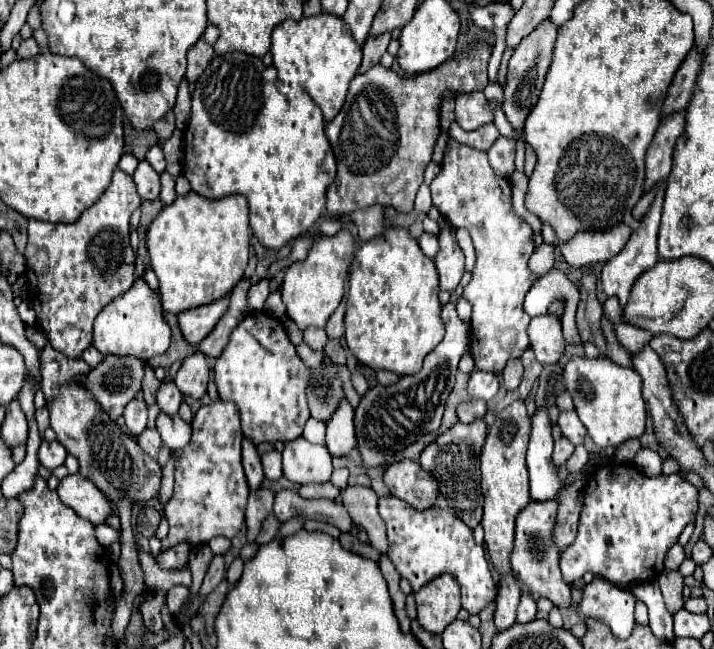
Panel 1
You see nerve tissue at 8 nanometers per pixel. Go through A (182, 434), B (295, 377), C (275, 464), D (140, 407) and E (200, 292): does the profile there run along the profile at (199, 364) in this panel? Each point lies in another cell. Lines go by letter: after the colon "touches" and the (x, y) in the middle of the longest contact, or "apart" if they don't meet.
A: apart
B: touches (211, 368)
C: apart
D: apart
E: apart

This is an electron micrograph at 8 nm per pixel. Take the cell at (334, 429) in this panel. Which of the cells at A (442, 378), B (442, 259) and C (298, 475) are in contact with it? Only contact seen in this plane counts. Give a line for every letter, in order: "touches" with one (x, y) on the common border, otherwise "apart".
A: touches (354, 429)
B: apart
C: touches (328, 452)

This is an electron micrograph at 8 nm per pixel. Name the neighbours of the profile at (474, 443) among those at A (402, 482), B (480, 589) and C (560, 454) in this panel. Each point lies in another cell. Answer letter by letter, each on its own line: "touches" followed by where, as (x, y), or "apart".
A: touches (432, 473)
B: touches (460, 518)
C: apart

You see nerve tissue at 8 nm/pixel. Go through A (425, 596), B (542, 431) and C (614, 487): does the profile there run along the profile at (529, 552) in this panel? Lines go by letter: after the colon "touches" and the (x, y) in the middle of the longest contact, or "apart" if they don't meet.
A: apart
B: touches (543, 500)
C: touches (561, 573)

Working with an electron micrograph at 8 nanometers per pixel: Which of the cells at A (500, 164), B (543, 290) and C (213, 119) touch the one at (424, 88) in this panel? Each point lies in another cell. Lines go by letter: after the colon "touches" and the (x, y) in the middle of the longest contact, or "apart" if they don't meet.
A: apart
B: apart
C: touches (336, 164)

